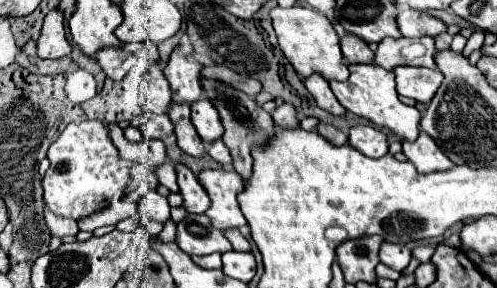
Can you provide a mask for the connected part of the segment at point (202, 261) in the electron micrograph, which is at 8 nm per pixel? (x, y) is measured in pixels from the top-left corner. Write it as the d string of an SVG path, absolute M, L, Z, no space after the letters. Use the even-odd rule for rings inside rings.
M211 254L211 256L193 256L193 262L203 268L221 268L221 256Z

